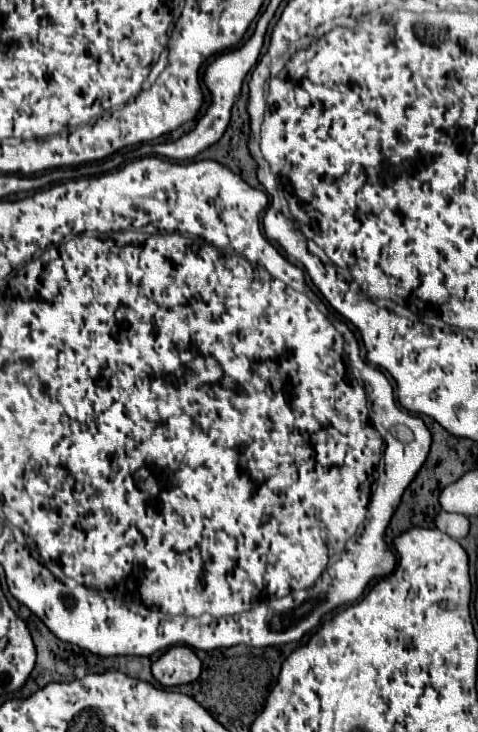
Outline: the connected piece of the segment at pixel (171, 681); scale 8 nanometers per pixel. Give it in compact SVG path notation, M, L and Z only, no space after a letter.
M173 646L151 666L151 670L163 686L179 686L197 680L201 674L201 660L191 648Z

